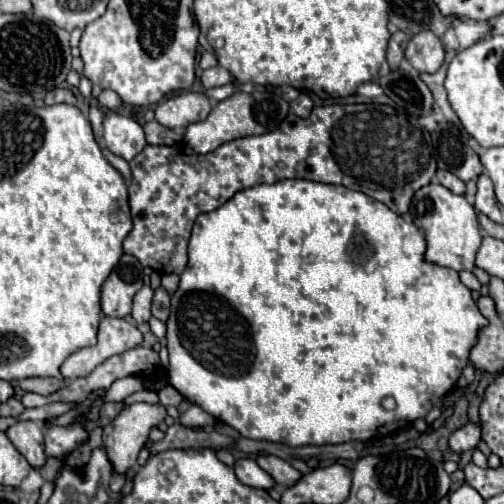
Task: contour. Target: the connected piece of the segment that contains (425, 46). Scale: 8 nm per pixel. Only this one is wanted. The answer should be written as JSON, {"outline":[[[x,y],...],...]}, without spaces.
{"outline":[[[421,31],[415,37],[411,37],[405,59],[421,73],[433,73],[441,67],[445,59],[445,49],[439,37],[435,37],[431,31]]]}

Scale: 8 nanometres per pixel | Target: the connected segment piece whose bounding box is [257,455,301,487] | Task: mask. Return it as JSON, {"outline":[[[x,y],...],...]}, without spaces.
{"outline":[[[261,455],[261,457],[257,457],[257,463],[259,463],[259,467],[265,469],[265,471],[277,481],[277,485],[281,485],[281,487],[289,487],[289,485],[293,485],[293,483],[301,477],[301,473],[299,473],[297,469],[293,469],[287,461],[283,461],[283,459],[275,457],[275,455]]]}

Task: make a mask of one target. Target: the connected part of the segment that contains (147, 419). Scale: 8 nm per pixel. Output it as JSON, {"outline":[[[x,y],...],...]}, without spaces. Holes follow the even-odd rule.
{"outline":[[[133,403],[103,429],[103,447],[115,475],[125,475],[137,465],[137,455],[149,439],[149,429],[165,419],[163,405]],[[131,411],[131,413],[129,413]]]}

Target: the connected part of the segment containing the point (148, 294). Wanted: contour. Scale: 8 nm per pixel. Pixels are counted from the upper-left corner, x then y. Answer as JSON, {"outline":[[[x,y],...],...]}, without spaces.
{"outline":[[[143,287],[135,299],[133,299],[133,313],[131,317],[137,321],[137,325],[147,323],[151,319],[151,301],[153,301],[153,289]]]}

